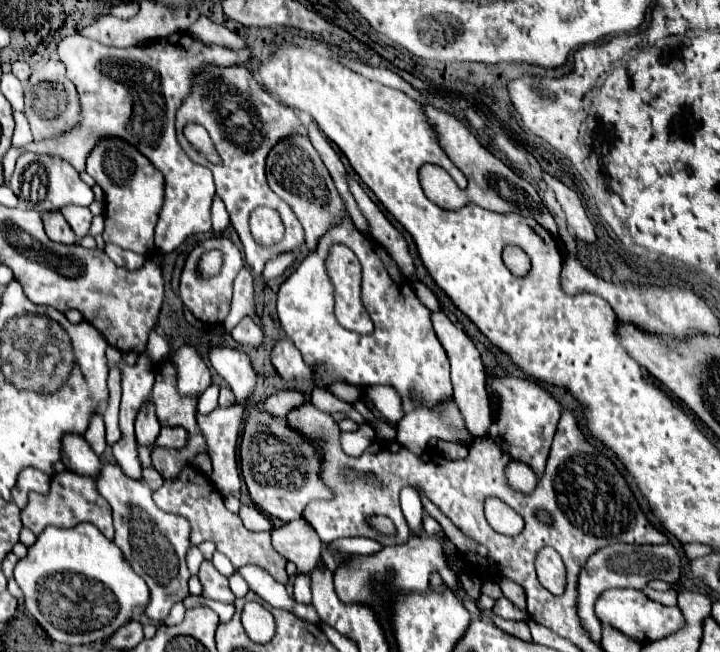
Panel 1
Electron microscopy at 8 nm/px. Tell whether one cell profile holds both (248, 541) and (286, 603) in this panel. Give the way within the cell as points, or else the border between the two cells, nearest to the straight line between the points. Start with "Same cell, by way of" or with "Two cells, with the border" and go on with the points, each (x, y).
Two cells, with the border (237, 569), (247, 565), (259, 566), (266, 570), (274, 580), (285, 585)

